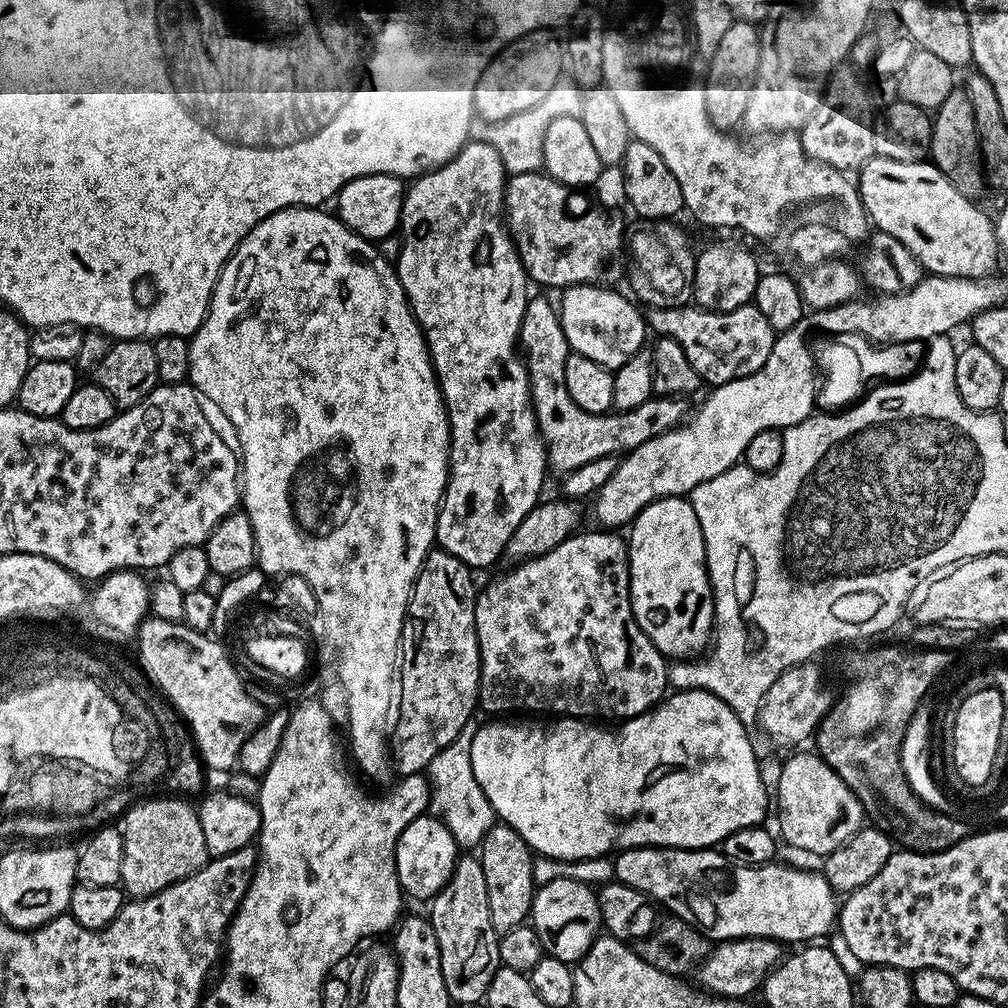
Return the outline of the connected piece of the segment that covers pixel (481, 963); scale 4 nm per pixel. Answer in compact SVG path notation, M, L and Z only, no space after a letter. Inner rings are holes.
M464 854L457 859L456 868L452 871L452 879L445 884L441 892L436 893L431 904L430 919L440 947L442 978L446 978L446 990L450 994L453 1005L476 1004L479 1000L481 1003L488 995L497 970L502 967L499 954L501 937L494 930L494 922L490 918L490 902L486 894L486 874L482 874L482 866L475 855Z

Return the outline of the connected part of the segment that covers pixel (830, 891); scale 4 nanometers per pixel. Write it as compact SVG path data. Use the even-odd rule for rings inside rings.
M649 846L647 848L625 848L615 857L616 874L615 879L619 883L637 888L643 892L645 897L661 900L669 908L671 915L677 920L685 920L700 929L709 941L721 942L730 940L746 939L748 937L764 937L766 939L787 942L786 940L804 940L800 942L816 942L819 936L824 936L828 931L835 929L838 924L838 893L832 888L827 878L819 871L803 872L800 868L787 868L781 862L762 864L758 868L747 868L741 864L734 864L725 858L723 851L713 850L712 848L661 848L659 846Z

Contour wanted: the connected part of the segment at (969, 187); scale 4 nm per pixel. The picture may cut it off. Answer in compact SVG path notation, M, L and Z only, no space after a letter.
M956 86L946 100L934 109L932 116L932 137L928 147L931 163L935 164L950 182L970 199L979 201L986 192L984 158L980 154L980 128L974 118L974 106L963 87Z

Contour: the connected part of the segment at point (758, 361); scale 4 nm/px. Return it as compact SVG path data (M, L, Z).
M749 302L743 304L740 308L735 308L729 312L712 312L708 308L699 306L685 306L682 308L648 308L646 312L646 324L649 329L656 331L657 337L668 336L690 358L690 366L698 370L701 381L705 385L715 386L734 382L738 378L746 378L754 374L770 358L770 350L774 350L774 342L777 338L777 332L770 326L766 314L758 310L755 303Z

